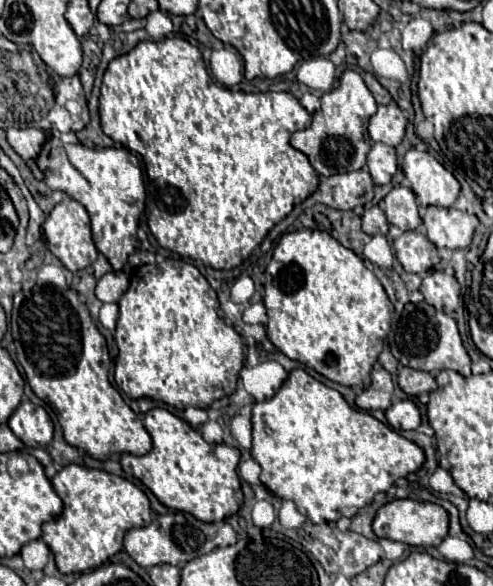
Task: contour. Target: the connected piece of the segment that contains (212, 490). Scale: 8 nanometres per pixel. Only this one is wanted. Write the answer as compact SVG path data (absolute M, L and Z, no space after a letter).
M166 408L148 410L144 428L152 438L152 450L144 456L122 454L120 464L126 474L136 476L144 486L148 486L164 506L190 512L202 522L220 522L238 512L244 500L236 472L240 460L238 448L208 444L196 428Z

